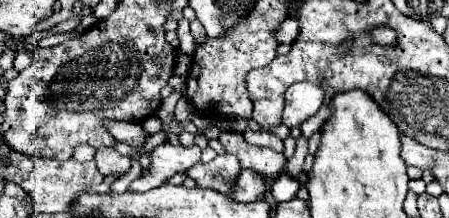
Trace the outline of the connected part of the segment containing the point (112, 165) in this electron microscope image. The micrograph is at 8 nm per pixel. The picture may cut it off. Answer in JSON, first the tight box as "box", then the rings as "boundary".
{"box":[96,148,132,176],"boundary":[[[100,148],[96,152],[96,164],[104,176],[124,176],[130,170],[132,160],[120,156],[114,148]]]}

